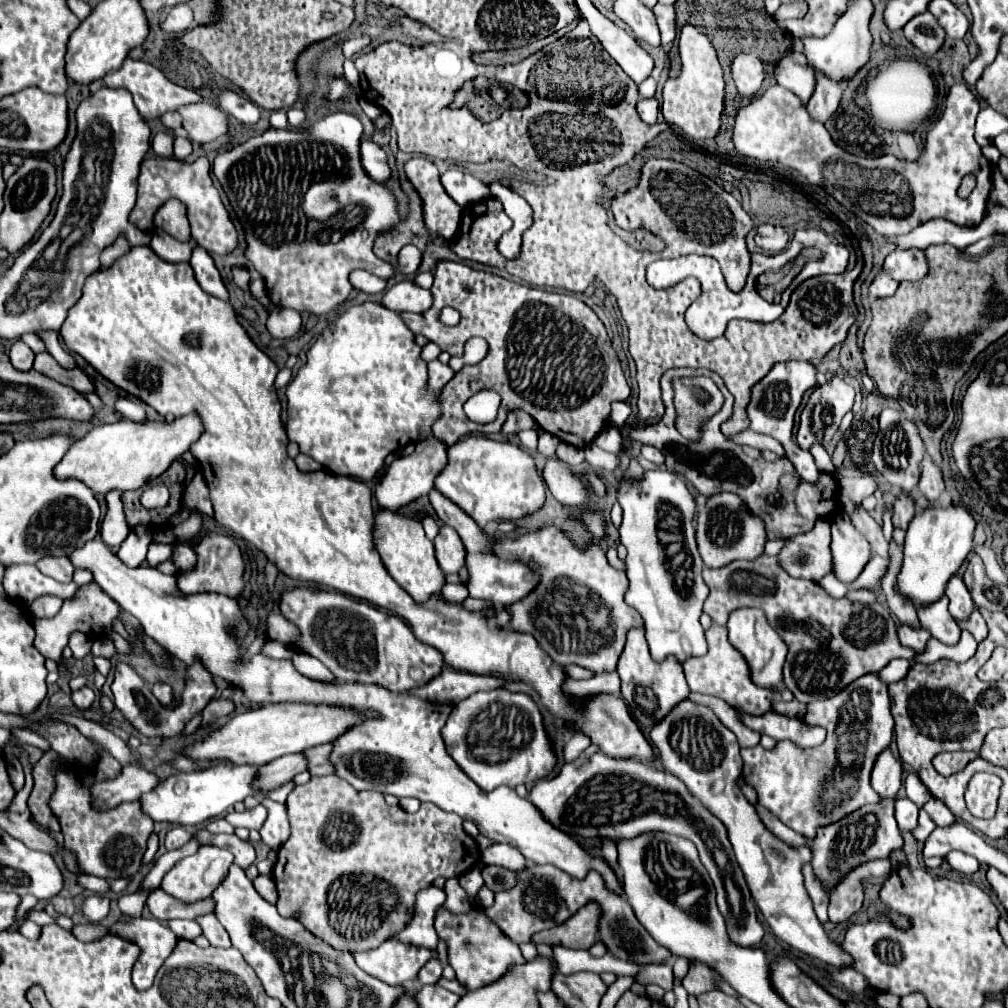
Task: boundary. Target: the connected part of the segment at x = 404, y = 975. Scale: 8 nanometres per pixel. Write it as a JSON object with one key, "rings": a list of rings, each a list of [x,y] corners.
{"rings":[[[394,938],[370,952],[354,952],[352,956],[366,974],[392,986],[414,980],[426,960],[438,958],[434,950],[414,948],[414,944],[402,944]]]}

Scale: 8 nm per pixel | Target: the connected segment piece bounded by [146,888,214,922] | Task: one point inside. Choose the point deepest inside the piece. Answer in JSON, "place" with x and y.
{"place":[163,907]}

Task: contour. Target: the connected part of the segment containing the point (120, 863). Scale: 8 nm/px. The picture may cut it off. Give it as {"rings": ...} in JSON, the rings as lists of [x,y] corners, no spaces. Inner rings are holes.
{"rings":[[[70,766],[70,770],[58,774],[58,784],[50,800],[50,808],[60,818],[66,848],[76,852],[78,864],[86,874],[114,880],[128,878],[138,872],[146,852],[146,840],[154,832],[154,822],[140,812],[138,802],[124,802],[104,812],[94,810],[90,806],[86,782],[82,782],[76,768]]]}

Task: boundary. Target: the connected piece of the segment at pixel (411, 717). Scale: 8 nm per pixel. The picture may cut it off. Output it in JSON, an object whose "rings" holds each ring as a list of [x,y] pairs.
{"rings":[[[100,538],[90,540],[68,558],[76,568],[90,570],[94,582],[124,610],[136,616],[144,632],[172,656],[186,664],[200,662],[212,676],[236,686],[254,704],[346,704],[346,708],[374,708],[374,712],[382,712],[378,720],[362,720],[358,728],[350,728],[350,732],[344,732],[332,742],[330,762],[334,764],[334,774],[354,788],[432,802],[444,812],[454,812],[464,820],[472,820],[480,834],[518,848],[524,858],[534,864],[552,864],[578,880],[596,870],[604,878],[608,890],[622,894],[622,884],[612,866],[602,856],[588,854],[576,838],[558,832],[548,820],[542,820],[542,812],[538,812],[530,800],[520,798],[506,786],[484,792],[454,764],[440,736],[450,714],[450,704],[428,702],[412,694],[392,694],[382,686],[362,682],[318,682],[300,674],[292,660],[274,660],[264,654],[254,654],[250,660],[244,660],[238,636],[244,638],[248,634],[250,622],[238,600],[216,592],[186,596],[178,592],[174,576],[162,574],[150,566],[128,568]]]}

